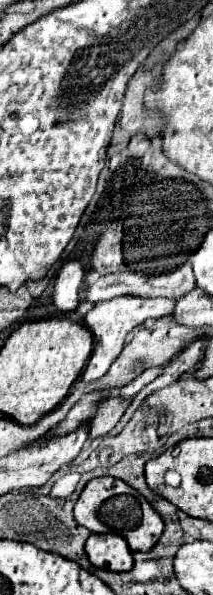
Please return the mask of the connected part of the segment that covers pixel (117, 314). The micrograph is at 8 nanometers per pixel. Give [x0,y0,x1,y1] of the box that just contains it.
[83,295,177,381]

